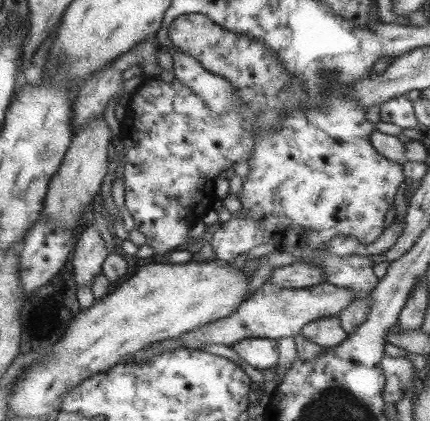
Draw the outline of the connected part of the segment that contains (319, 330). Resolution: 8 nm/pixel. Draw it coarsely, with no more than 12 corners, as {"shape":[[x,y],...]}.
{"shape":[[338,316],[308,322],[300,335],[325,348],[347,337]]}

